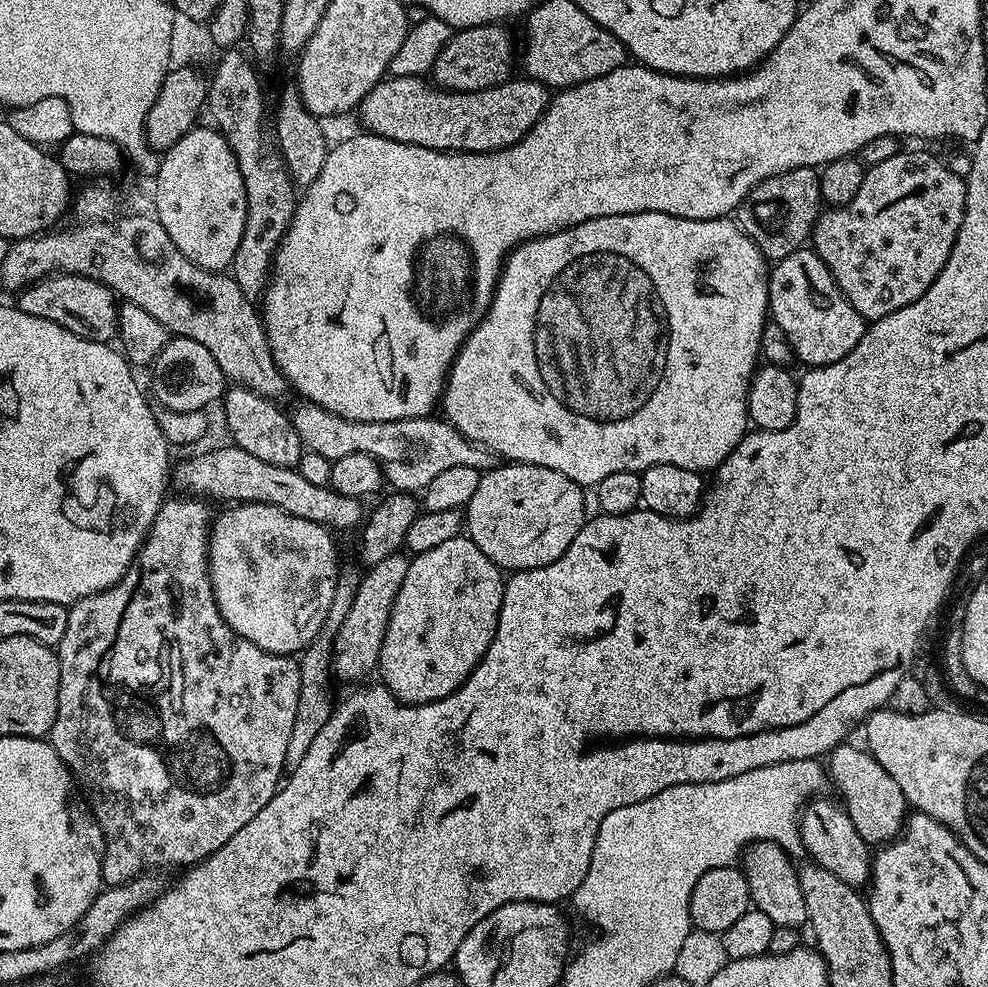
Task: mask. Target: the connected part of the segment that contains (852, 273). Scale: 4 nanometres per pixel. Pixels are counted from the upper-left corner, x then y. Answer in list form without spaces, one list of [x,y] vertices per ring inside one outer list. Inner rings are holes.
[[[901,150],[894,154],[894,158],[886,158],[886,162],[878,162],[878,166],[868,168],[865,171],[862,186],[858,186],[858,194],[854,194],[851,202],[821,211],[820,219],[817,220],[816,227],[813,228],[810,237],[811,247],[820,255],[822,262],[826,262],[830,274],[834,274],[834,282],[838,282],[838,286],[850,302],[850,306],[854,306],[854,310],[858,310],[858,314],[864,317],[865,321],[880,320],[886,314],[894,314],[898,310],[902,310],[902,306],[910,306],[910,302],[922,298],[924,291],[936,281],[942,266],[946,266],[946,258],[950,258],[950,250],[958,238],[958,230],[962,226],[962,218],[964,217],[967,193],[965,181],[961,177],[959,180],[938,157],[931,156],[928,152]]]

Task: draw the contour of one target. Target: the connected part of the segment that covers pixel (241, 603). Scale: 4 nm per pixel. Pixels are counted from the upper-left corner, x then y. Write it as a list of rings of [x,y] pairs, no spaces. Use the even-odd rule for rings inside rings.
[[[236,502],[225,508],[228,509],[217,520],[215,517],[211,521],[208,534],[208,573],[212,579],[212,589],[222,618],[236,631],[237,636],[254,642],[262,650],[273,652],[276,656],[292,656],[303,653],[304,649],[317,636],[321,635],[323,628],[320,627],[325,627],[328,624],[328,611],[336,597],[336,578],[340,575],[342,568],[341,565],[336,565],[336,544],[332,541],[333,533],[320,524],[310,522],[306,518],[298,518],[273,504],[241,504]]]

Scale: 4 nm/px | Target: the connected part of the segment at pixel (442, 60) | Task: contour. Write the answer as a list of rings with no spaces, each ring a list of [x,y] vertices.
[[[497,22],[453,31],[431,68],[431,79],[450,92],[477,92],[504,83],[513,75],[512,36],[504,28]]]

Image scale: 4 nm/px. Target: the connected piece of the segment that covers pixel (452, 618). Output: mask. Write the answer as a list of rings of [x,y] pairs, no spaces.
[[[464,534],[409,559],[378,665],[379,679],[401,704],[429,704],[464,685],[494,638],[505,579],[505,573]]]

